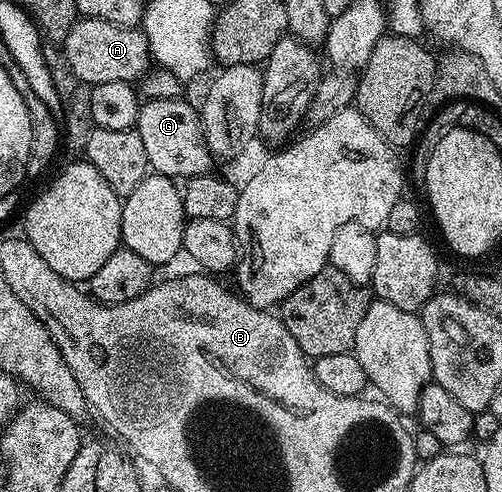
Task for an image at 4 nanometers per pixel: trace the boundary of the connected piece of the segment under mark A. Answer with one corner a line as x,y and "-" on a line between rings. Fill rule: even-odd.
80,17
75,21
69,36
61,43
61,50
72,76
79,78
75,80
90,87
114,82
135,84
153,66
149,42
142,29
118,26
100,18

